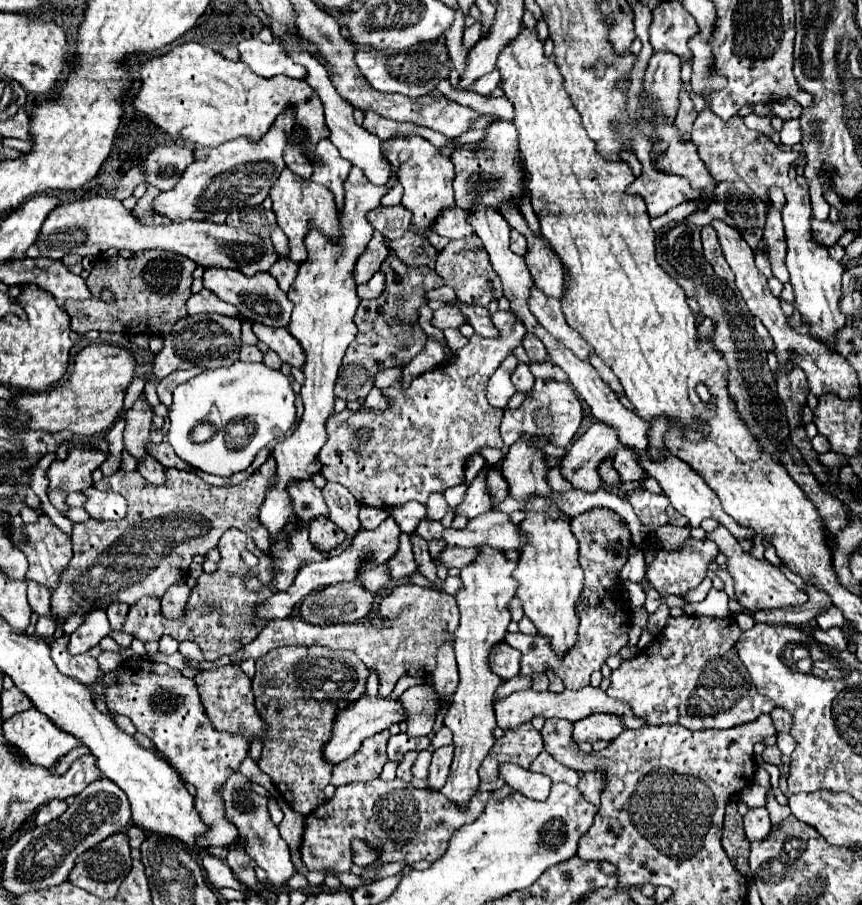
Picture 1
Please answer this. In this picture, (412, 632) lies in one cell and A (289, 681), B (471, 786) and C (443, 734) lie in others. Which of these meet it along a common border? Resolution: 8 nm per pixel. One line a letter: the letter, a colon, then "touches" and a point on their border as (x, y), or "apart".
A: touches (321, 645)
B: touches (459, 617)
C: apart

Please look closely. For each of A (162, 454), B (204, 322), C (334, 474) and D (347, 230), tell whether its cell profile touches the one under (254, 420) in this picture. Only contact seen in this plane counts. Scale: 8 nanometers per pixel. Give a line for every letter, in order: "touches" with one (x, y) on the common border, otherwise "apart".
A: touches (180, 457)
B: touches (222, 366)
C: apart
D: touches (285, 435)

